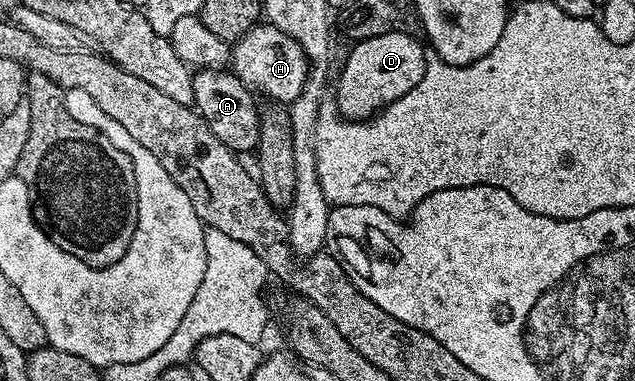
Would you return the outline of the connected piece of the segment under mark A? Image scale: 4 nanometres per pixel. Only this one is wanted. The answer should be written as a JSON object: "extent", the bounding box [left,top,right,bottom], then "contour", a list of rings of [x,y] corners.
{"extent":[194,69,260,153],"contour":[[[198,69],[194,77],[194,107],[216,133],[222,144],[235,153],[253,152],[258,146],[260,107],[254,104],[255,92],[244,86],[230,69]]]}

